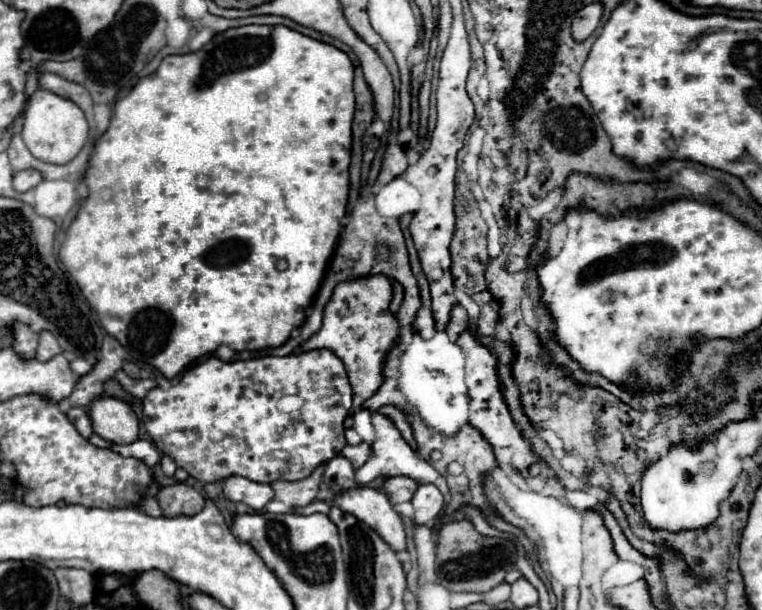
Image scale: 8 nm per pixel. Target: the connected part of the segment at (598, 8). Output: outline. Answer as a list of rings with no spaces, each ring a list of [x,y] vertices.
[[[593,2],[593,4],[587,4],[583,6],[575,20],[573,20],[573,26],[571,26],[571,32],[573,32],[573,38],[575,40],[585,40],[587,36],[591,36],[599,24],[603,16],[603,4],[601,2]]]

